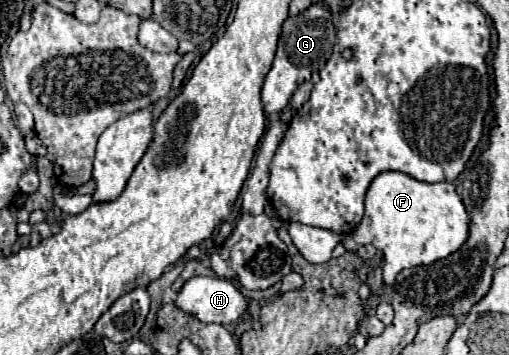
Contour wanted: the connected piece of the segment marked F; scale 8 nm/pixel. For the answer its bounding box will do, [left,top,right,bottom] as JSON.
[351,172,469,284]

